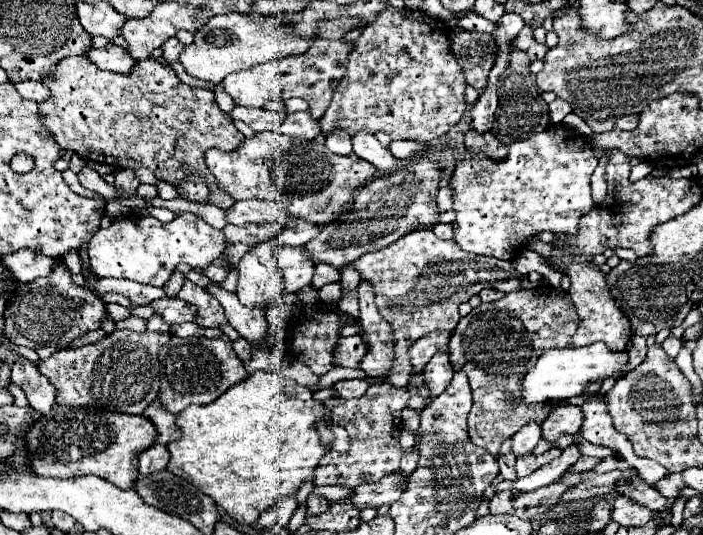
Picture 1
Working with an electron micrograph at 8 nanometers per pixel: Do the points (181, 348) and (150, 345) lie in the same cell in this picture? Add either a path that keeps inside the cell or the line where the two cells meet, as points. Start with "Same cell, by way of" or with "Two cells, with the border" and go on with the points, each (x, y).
Two cells, with the border (157, 400), (160, 380), (158, 353), (160, 352), (160, 349), (166, 343), (168, 343), (168, 341), (170, 341), (172, 335)

